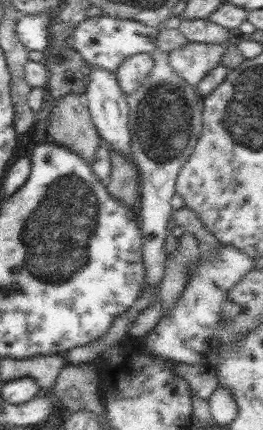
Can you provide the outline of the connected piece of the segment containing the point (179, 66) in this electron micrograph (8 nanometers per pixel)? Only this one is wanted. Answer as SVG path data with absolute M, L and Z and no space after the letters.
M229 40L222 43L189 41L169 52L169 62L178 75L190 85L197 86L221 63L222 56L230 45Z

